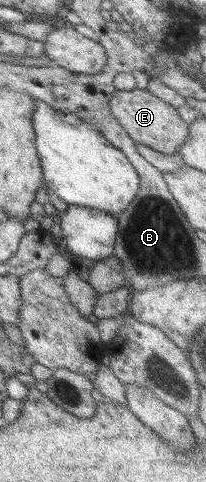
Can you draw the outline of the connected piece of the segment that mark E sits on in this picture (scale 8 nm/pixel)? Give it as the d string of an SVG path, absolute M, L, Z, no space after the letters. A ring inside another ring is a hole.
M139 88L134 91L116 90L110 99L109 110L137 145L151 147L160 153L173 154L187 138L189 123L180 117L176 108L147 90Z

